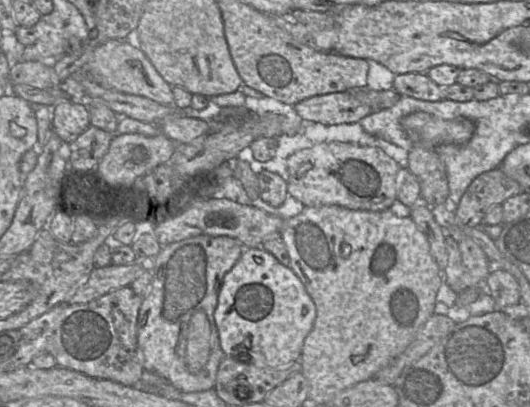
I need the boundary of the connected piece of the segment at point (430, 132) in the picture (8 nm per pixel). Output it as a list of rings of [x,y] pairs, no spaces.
[[[425,112],[408,114],[400,120],[400,124],[412,142],[407,169],[419,182],[420,202],[429,207],[444,204],[449,197],[449,187],[445,167],[436,153],[436,147],[443,144],[466,144],[473,136],[475,124],[464,117],[444,120]]]

